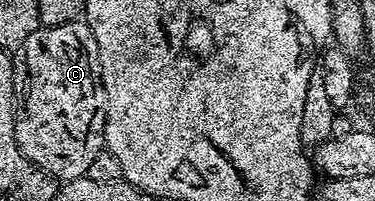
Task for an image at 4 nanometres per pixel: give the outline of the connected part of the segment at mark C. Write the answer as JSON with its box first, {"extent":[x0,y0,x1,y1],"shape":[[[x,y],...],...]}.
{"extent":[16,19,108,183],"shape":[[[80,19],[61,25],[45,25],[27,37],[22,52],[28,90],[22,93],[22,108],[16,119],[16,142],[25,161],[31,161],[61,182],[70,183],[85,176],[90,163],[106,149],[104,128],[108,118],[108,96],[100,74],[100,52],[94,31]]]}

